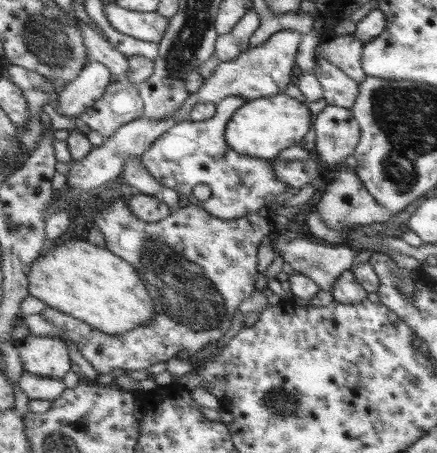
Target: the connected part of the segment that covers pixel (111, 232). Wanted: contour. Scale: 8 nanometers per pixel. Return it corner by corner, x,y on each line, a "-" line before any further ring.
118,198
110,201
105,208
94,214
94,227
100,229
109,248
122,259
128,260
137,269
142,283
148,288
151,298
155,301
155,319
151,323
139,325
126,333
109,335
93,328
89,323
72,315
65,314
58,308
48,306
40,314
57,325
62,339
72,340
80,353
99,371
112,373
114,369
140,371
148,369
160,361
166,362
178,353
189,355
202,351
206,345
220,341
220,337
230,329
230,319
234,317
234,309
240,301
248,299
254,291
254,283
259,273
256,263
256,249
270,231
269,217
265,212
252,212
236,219
219,218
206,208
190,204
178,208
160,222
142,221
127,202

